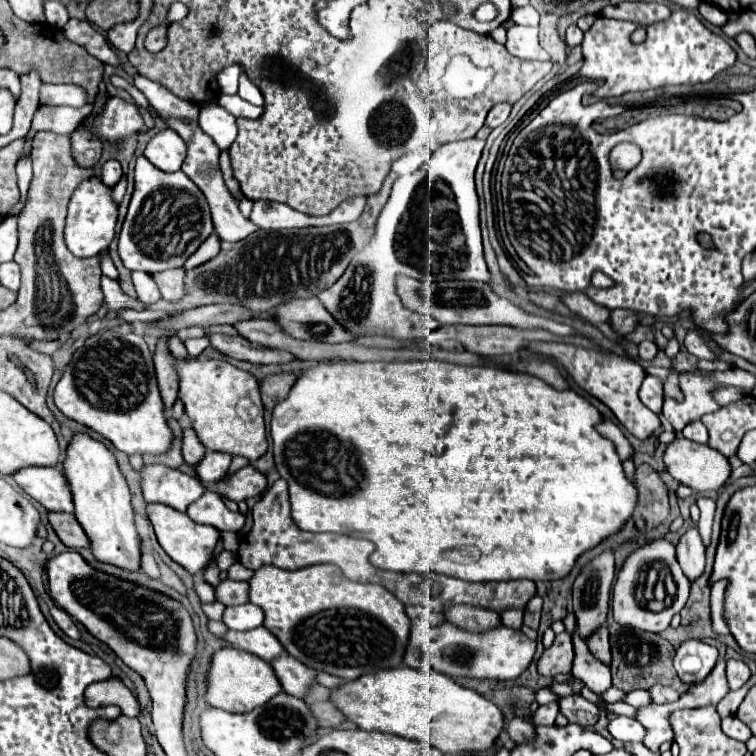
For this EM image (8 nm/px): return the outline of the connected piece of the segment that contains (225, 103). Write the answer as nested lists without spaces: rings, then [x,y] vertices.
[[[221,96],[219,98],[219,106],[223,106],[225,110],[229,110],[233,116],[241,116],[241,118],[259,118],[263,108],[257,108],[253,104],[249,104],[247,100],[243,100],[241,96]]]

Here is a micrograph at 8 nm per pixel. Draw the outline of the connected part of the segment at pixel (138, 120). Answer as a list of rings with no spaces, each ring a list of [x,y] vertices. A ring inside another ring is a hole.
[[[109,98],[105,104],[105,110],[95,120],[93,116],[87,116],[83,126],[91,128],[99,138],[109,142],[115,142],[129,134],[145,130],[145,124],[137,106],[127,104],[121,98]]]

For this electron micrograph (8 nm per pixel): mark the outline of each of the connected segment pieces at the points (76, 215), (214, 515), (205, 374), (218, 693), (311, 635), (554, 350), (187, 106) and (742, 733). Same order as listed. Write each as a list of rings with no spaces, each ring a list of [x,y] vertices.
[[[95,176],[81,182],[69,202],[69,214],[65,226],[67,248],[81,258],[95,256],[113,242],[115,224],[117,224],[117,206],[111,198],[111,188],[107,188],[100,178]]]
[[[207,490],[199,500],[189,504],[187,516],[199,524],[209,524],[221,532],[239,532],[245,524],[245,516],[239,512],[231,512],[225,502],[211,490]]]
[[[175,360],[179,374],[179,400],[191,418],[193,430],[207,450],[227,452],[257,460],[267,452],[267,436],[263,422],[263,402],[259,382],[253,374],[235,368],[225,360]]]
[[[221,648],[211,656],[207,674],[205,674],[205,702],[213,708],[221,708],[227,712],[239,712],[245,714],[257,706],[263,706],[269,702],[277,692],[281,692],[281,686],[277,682],[277,676],[273,674],[273,668],[269,662],[263,662],[261,658],[255,658],[255,654],[249,654],[245,650],[237,648]]]
[[[315,564],[315,566],[299,568],[299,570],[295,570],[295,572],[287,572],[287,570],[273,568],[273,566],[261,566],[259,570],[255,570],[255,574],[253,574],[251,580],[249,580],[249,602],[263,608],[263,612],[265,612],[265,622],[263,622],[263,626],[281,642],[281,646],[285,648],[287,654],[291,654],[293,658],[297,658],[299,662],[303,662],[305,666],[309,666],[309,668],[313,668],[313,670],[321,670],[321,672],[339,676],[339,678],[343,678],[343,680],[355,680],[355,678],[359,678],[361,674],[373,672],[373,662],[381,662],[379,668],[399,666],[399,664],[401,664],[401,654],[405,652],[405,644],[407,644],[407,640],[409,640],[409,618],[407,618],[407,614],[405,614],[403,604],[401,604],[393,594],[389,594],[389,590],[385,590],[383,586],[377,586],[377,584],[357,584],[357,582],[347,580],[347,578],[341,574],[341,570],[339,570],[337,566],[333,566],[333,564]]]
[[[533,342],[529,344],[531,350],[553,356],[569,374],[571,378],[591,396],[595,396],[597,400],[601,400],[619,420],[619,424],[623,424],[635,438],[649,438],[651,434],[655,434],[655,430],[659,428],[659,416],[655,412],[651,412],[647,406],[643,406],[643,402],[639,400],[637,392],[641,388],[643,378],[647,376],[645,370],[633,362],[627,360],[619,354],[601,354],[601,352],[593,352],[593,350],[585,350],[585,348],[577,348],[577,346],[569,346],[569,344],[553,344],[553,342]]]
[[[135,74],[133,76],[133,84],[147,96],[147,100],[155,106],[155,110],[165,116],[165,118],[183,118],[183,120],[197,120],[199,116],[199,108],[197,104],[189,102],[189,100],[181,100],[177,98],[175,94],[171,94],[165,86],[141,76],[141,74]]]
[[[727,716],[721,720],[721,728],[729,738],[735,740],[749,740],[751,738],[751,730],[747,724],[743,724],[737,716]]]

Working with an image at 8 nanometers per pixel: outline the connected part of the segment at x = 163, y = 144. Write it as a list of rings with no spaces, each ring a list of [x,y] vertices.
[[[171,128],[161,130],[145,148],[145,158],[165,172],[181,170],[187,146]]]

